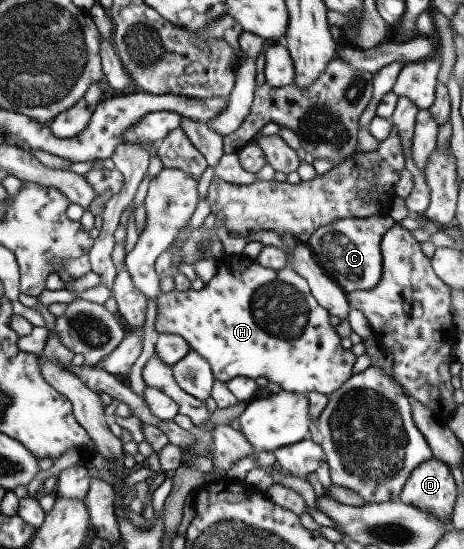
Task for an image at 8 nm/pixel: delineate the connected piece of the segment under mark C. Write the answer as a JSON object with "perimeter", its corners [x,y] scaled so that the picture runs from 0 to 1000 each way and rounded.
{"perimeter":[[[823,390],[769,399],[737,397],[681,415],[655,444],[672,459],[690,490],[741,532],[793,528],[819,512],[819,439],[849,406],[843,395]]]}

